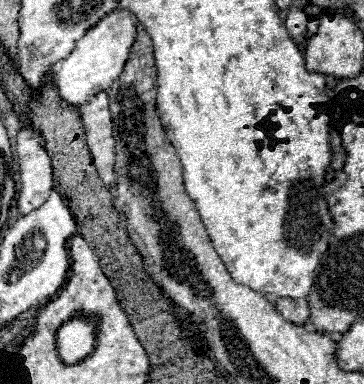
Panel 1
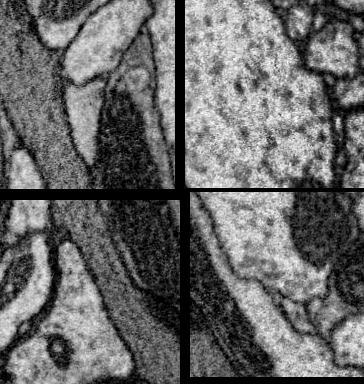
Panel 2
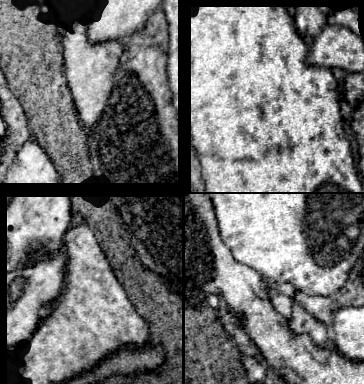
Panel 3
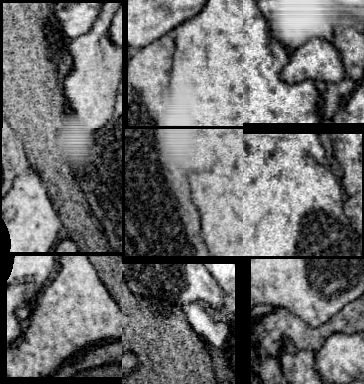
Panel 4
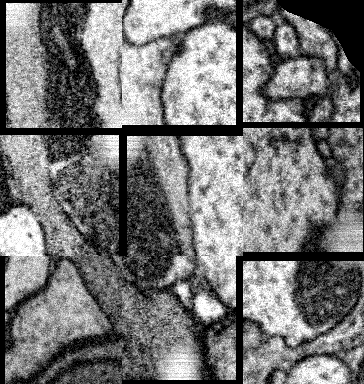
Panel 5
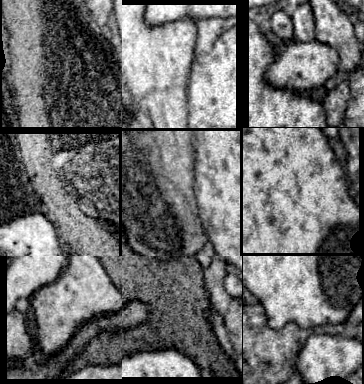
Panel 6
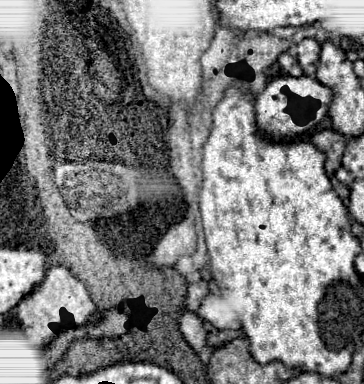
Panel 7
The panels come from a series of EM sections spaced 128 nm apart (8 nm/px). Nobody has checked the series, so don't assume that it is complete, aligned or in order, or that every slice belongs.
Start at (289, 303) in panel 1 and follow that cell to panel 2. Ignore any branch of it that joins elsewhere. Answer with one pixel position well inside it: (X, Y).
(295, 312)

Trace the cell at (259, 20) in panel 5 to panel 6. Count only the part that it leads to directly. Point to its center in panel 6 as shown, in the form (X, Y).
(281, 22)

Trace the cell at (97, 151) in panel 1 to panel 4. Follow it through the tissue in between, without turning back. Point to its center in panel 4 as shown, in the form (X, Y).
(98, 64)

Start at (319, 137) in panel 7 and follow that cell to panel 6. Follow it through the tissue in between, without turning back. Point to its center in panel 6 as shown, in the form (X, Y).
(335, 106)

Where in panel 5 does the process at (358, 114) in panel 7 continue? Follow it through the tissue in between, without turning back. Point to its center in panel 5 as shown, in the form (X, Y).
(314, 41)

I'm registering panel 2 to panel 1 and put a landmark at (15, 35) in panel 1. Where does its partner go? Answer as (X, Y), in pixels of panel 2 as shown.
(7, 31)

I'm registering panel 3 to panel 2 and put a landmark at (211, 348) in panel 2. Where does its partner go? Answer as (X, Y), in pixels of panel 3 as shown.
(218, 338)

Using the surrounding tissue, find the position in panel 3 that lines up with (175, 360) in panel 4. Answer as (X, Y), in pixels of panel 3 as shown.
(197, 336)

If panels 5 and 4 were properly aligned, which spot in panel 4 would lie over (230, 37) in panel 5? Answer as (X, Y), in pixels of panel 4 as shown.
(242, 29)

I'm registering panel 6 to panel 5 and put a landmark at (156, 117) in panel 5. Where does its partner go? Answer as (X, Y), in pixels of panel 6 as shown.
(165, 110)

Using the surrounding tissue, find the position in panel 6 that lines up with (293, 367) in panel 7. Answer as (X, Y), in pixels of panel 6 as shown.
(303, 336)

